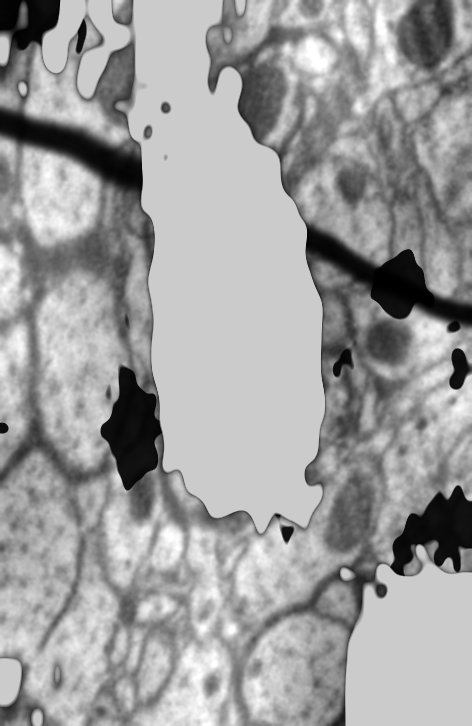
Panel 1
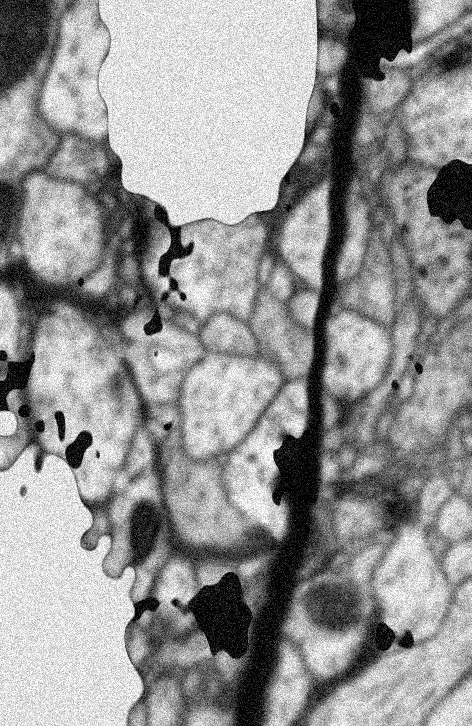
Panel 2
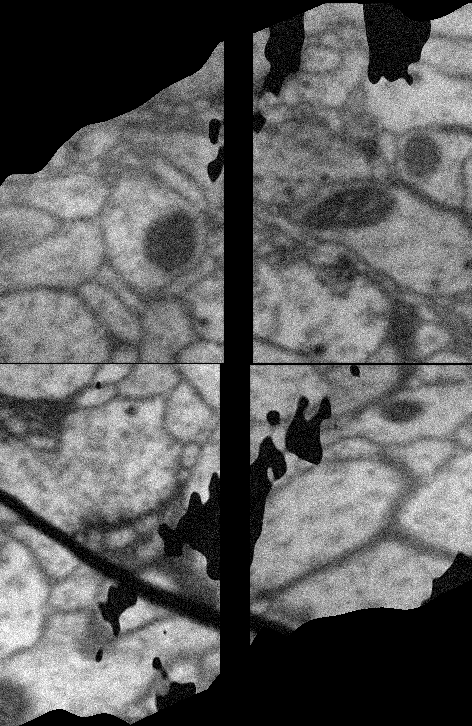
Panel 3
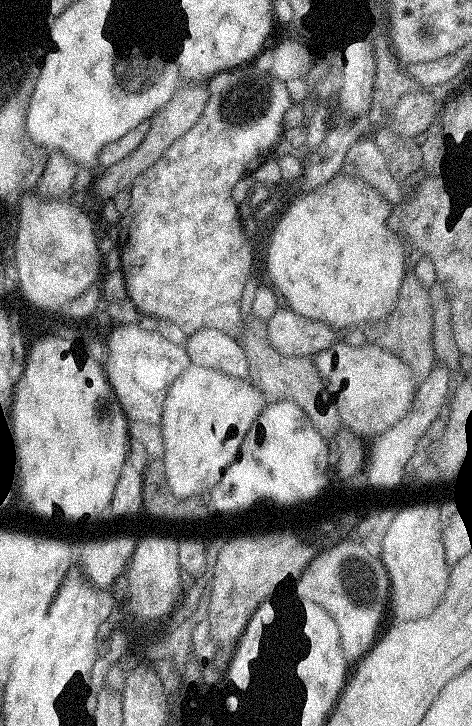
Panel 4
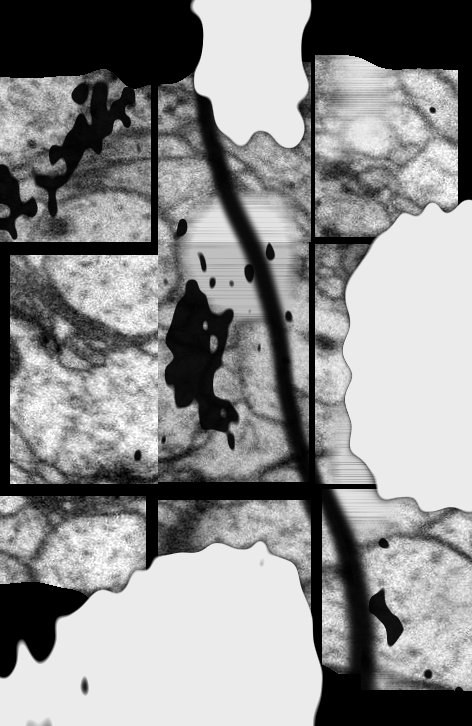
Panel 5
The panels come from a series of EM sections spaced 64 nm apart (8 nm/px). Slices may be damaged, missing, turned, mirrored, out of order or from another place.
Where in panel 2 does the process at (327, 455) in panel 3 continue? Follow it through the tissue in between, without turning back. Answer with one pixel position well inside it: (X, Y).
(142, 460)

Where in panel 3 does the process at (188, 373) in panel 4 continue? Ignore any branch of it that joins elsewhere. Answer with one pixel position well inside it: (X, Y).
(268, 383)

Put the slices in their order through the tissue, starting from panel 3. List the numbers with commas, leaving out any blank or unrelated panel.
3, 1, 5, 2, 4

